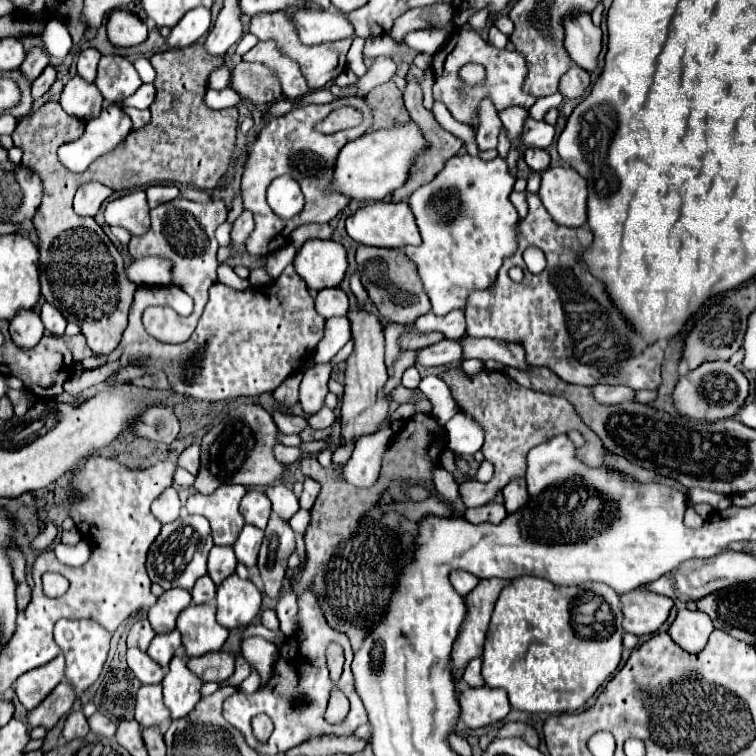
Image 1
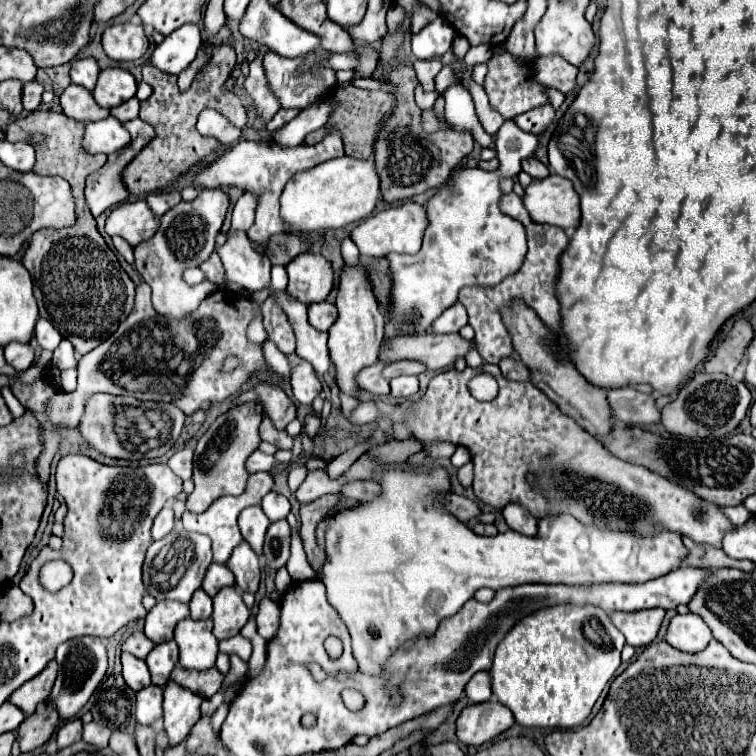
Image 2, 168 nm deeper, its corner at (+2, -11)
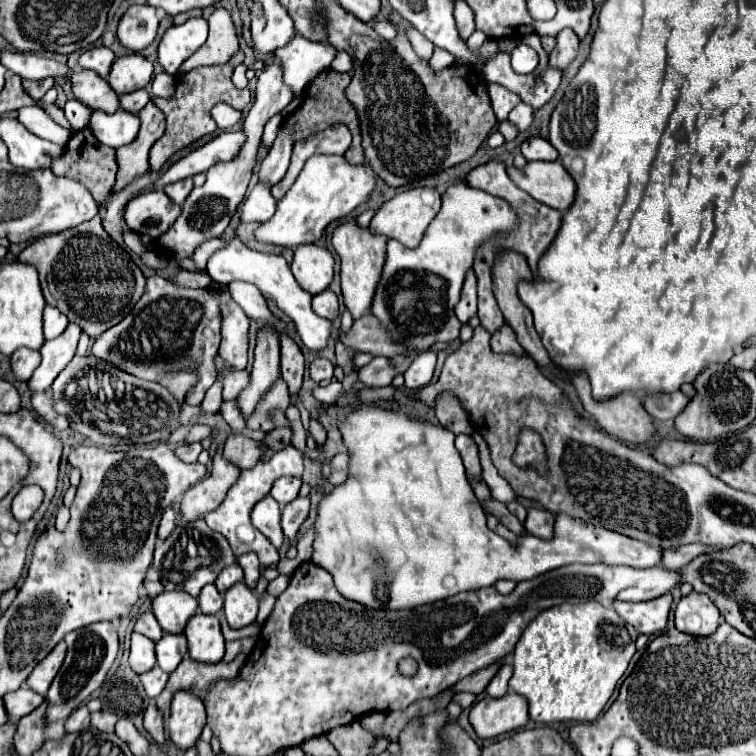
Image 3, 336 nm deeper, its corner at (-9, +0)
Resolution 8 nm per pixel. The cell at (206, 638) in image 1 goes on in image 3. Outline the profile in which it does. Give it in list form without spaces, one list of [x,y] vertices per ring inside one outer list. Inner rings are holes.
[[[201,611],[191,617],[185,627],[189,641],[189,655],[201,663],[219,663],[225,653],[225,639],[217,615],[205,615]]]

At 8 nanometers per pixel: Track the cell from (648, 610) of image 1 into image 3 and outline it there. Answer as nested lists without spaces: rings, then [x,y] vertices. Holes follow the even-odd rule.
[[[665,593],[663,597],[651,599],[651,601],[643,601],[643,603],[623,603],[623,601],[615,601],[615,611],[627,621],[631,623],[639,633],[645,635],[653,635],[665,629],[667,625],[667,617],[671,611],[671,593]]]

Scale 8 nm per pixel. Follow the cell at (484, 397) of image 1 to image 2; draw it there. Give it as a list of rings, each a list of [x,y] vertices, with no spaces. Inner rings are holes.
[[[484,364],[482,368],[466,366],[462,372],[450,368],[434,376],[426,394],[414,406],[414,414],[406,418],[406,426],[418,440],[448,440],[468,448],[474,464],[474,494],[480,502],[496,510],[502,510],[506,504],[516,502],[538,520],[546,516],[570,514],[582,524],[594,524],[602,530],[610,528],[632,532],[638,536],[654,536],[662,530],[668,530],[678,532],[680,536],[688,536],[696,544],[708,544],[714,548],[722,548],[724,534],[736,528],[718,504],[698,498],[684,486],[670,482],[644,466],[628,464],[610,454],[596,438],[588,436],[588,432],[584,432],[572,418],[564,416],[560,408],[556,408],[556,404],[552,404],[552,400],[548,400],[536,386],[532,386],[530,382],[506,380],[496,364]],[[478,372],[490,372],[498,380],[498,396],[490,402],[480,402],[468,392],[466,384]],[[528,472],[538,476],[538,486],[532,486],[526,480]]]

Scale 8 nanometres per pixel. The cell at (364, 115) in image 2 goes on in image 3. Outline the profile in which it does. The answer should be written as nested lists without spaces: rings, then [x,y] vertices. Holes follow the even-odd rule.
[[[323,71],[319,77],[313,79],[313,83],[309,85],[307,89],[307,95],[305,95],[305,103],[303,107],[299,107],[293,115],[289,115],[285,119],[287,125],[293,125],[295,121],[295,141],[301,141],[313,133],[319,133],[331,125],[337,125],[337,123],[345,123],[349,127],[349,131],[353,133],[353,143],[349,147],[349,151],[345,153],[345,157],[349,159],[349,163],[365,163],[365,153],[363,153],[363,147],[361,147],[361,131],[359,131],[359,117],[355,113],[355,107],[347,101],[345,97],[345,89],[347,85],[351,83],[351,75],[349,73],[337,73],[337,71]]]

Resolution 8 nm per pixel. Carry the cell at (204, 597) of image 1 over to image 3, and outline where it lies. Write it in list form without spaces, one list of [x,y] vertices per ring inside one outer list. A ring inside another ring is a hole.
[[[211,583],[211,585],[207,585],[203,591],[201,591],[201,595],[199,595],[199,609],[203,611],[203,613],[219,613],[221,611],[221,607],[223,607],[223,597],[221,597],[221,593],[217,591],[217,587]]]

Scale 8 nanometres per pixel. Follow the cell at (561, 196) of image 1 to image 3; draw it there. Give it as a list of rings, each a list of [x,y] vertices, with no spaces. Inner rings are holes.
[[[559,159],[551,163],[531,161],[525,169],[509,167],[507,173],[533,199],[557,211],[565,213],[575,201],[577,185]]]

